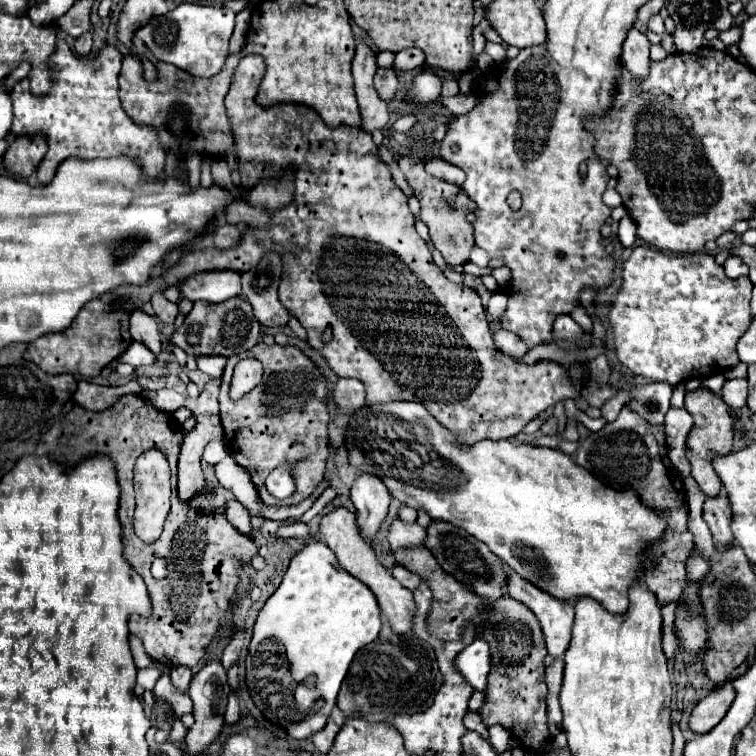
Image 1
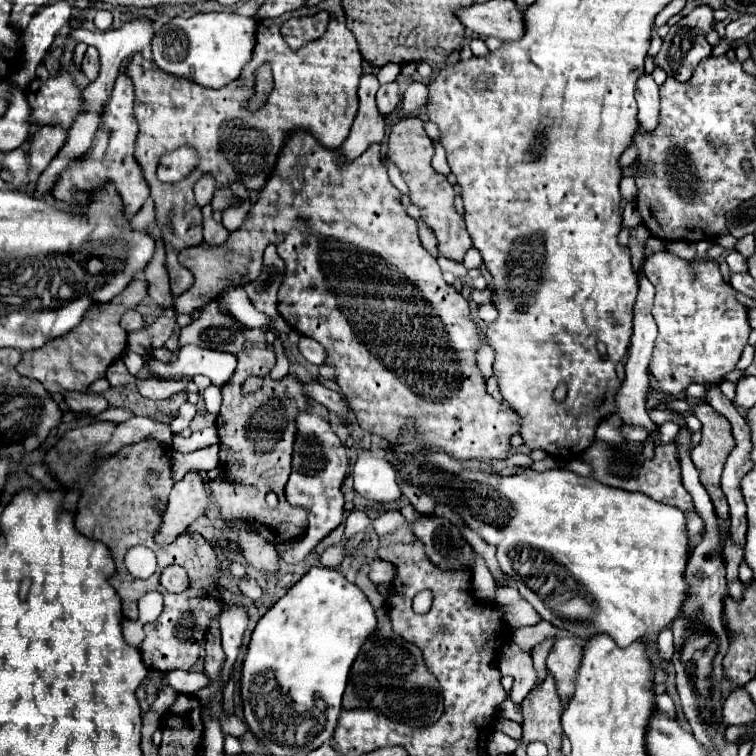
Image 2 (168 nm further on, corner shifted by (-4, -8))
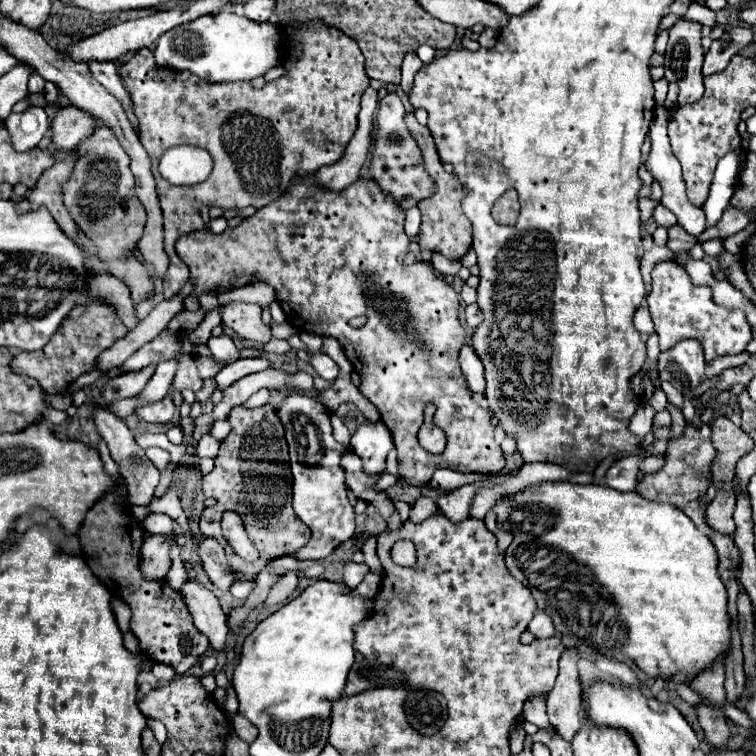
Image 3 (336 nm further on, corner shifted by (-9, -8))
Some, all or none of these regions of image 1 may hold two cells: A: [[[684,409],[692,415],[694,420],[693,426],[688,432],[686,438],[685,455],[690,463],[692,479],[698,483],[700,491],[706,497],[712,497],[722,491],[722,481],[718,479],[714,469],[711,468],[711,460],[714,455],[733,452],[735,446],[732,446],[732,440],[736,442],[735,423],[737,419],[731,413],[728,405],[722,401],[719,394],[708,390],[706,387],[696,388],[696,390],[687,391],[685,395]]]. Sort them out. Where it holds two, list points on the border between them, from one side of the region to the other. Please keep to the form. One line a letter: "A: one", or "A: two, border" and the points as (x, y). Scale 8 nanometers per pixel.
A: one

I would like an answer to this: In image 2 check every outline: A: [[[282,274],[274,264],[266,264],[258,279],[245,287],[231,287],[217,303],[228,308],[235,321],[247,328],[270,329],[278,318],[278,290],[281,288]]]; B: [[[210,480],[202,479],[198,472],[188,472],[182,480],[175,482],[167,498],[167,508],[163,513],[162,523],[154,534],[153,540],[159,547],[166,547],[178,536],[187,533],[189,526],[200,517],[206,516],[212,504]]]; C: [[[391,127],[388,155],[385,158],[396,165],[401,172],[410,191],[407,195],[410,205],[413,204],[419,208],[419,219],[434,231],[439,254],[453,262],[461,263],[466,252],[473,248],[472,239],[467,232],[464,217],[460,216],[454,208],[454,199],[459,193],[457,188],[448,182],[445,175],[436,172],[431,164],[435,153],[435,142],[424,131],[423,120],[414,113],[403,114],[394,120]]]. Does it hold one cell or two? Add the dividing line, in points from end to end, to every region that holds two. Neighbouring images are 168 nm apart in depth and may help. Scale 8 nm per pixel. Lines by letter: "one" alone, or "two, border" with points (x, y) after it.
A: two, border (245, 287), (246, 298), (258, 310), (270, 315), (274, 319)
B: one
C: one

